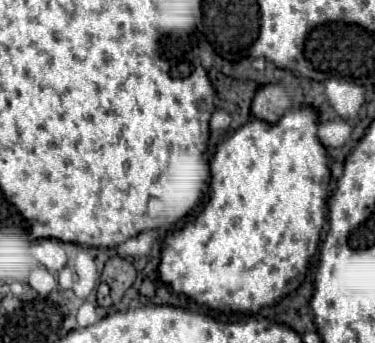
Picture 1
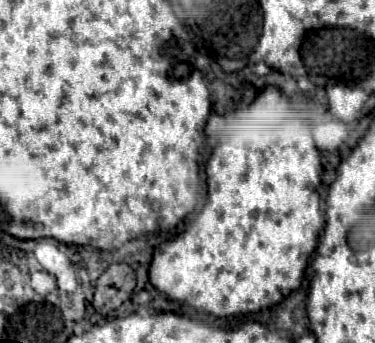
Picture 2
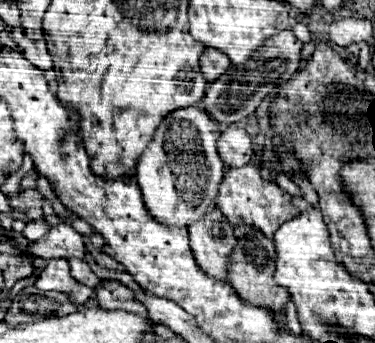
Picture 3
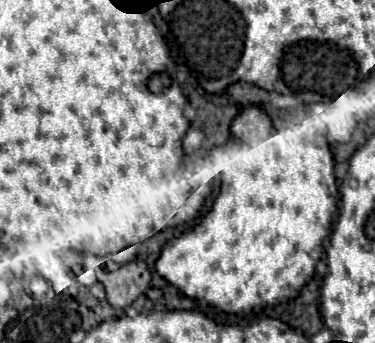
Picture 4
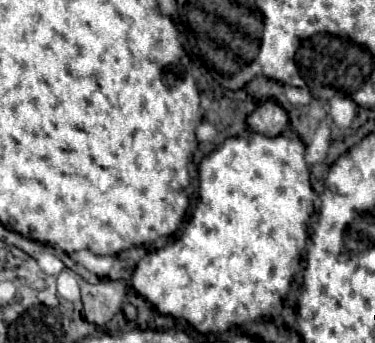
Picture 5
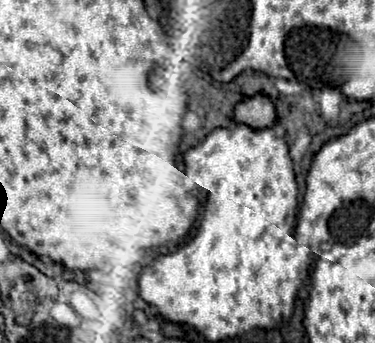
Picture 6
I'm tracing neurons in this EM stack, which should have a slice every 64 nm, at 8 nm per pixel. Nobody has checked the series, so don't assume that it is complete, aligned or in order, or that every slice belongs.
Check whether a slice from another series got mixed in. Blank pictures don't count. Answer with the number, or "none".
3

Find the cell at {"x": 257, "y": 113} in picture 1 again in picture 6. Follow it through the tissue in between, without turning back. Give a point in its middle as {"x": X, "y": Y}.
{"x": 258, "y": 112}

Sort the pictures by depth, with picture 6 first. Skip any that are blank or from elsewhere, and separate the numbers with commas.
6, 5, 4, 2, 1

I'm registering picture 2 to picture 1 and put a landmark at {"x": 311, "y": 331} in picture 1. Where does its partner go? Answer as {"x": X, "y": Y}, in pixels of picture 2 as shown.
{"x": 311, "y": 331}

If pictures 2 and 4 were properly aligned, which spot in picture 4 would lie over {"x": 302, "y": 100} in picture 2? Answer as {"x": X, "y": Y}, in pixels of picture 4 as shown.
{"x": 285, "y": 111}

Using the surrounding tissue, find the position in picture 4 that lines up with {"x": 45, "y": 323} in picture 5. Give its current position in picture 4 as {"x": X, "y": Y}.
{"x": 63, "y": 313}

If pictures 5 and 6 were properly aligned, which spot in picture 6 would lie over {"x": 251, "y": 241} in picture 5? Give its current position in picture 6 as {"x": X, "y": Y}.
{"x": 264, "y": 242}

